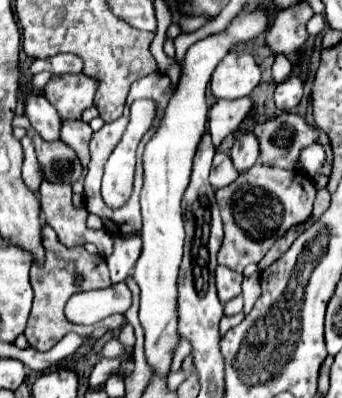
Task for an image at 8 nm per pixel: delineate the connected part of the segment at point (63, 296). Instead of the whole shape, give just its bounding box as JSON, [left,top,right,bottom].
[25,226,111,352]

